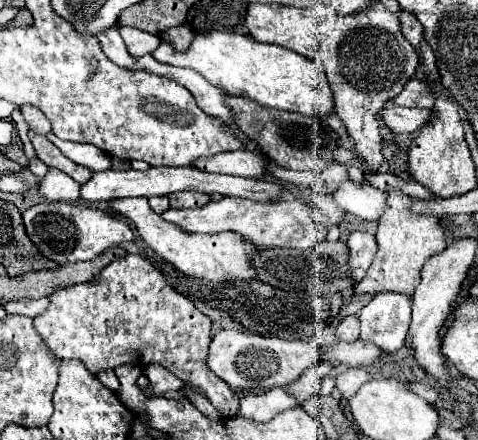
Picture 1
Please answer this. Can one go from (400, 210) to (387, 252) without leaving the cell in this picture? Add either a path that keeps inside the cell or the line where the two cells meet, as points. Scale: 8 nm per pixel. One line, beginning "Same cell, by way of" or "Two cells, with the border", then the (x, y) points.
Same cell, by way of (398, 231)

